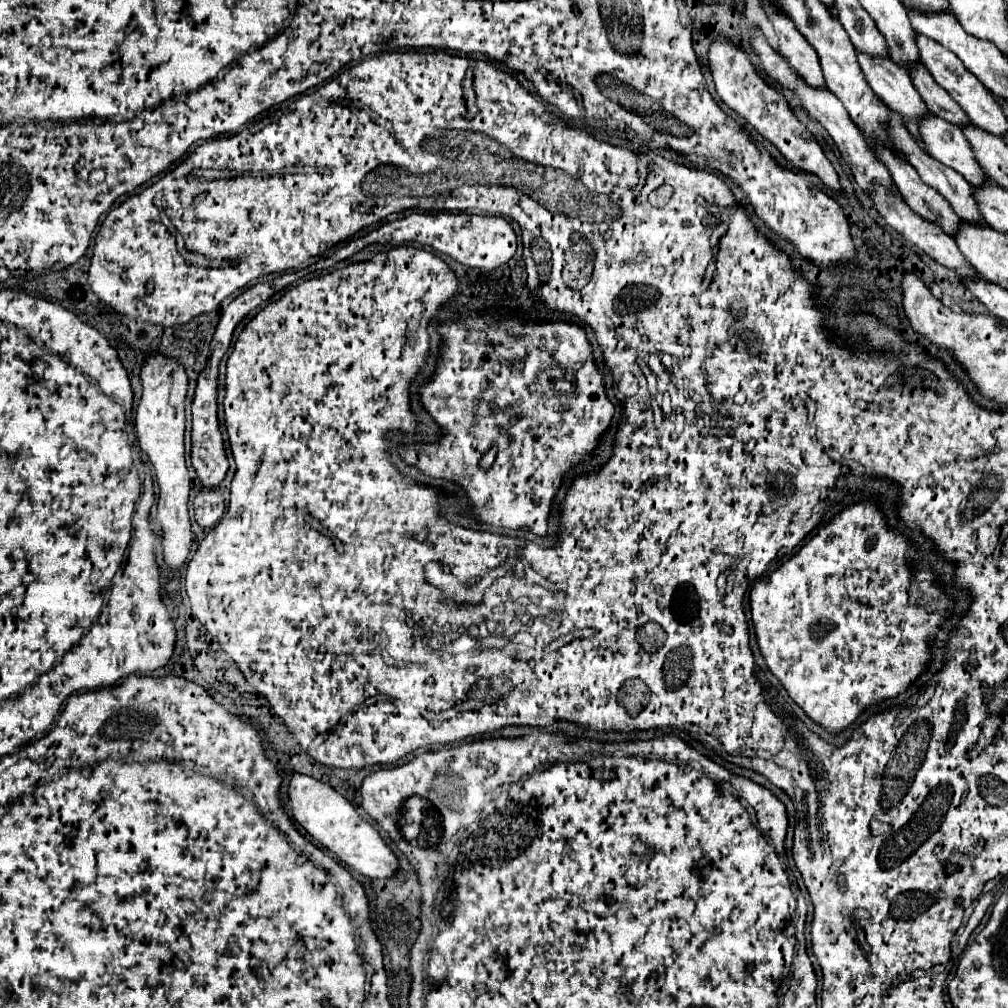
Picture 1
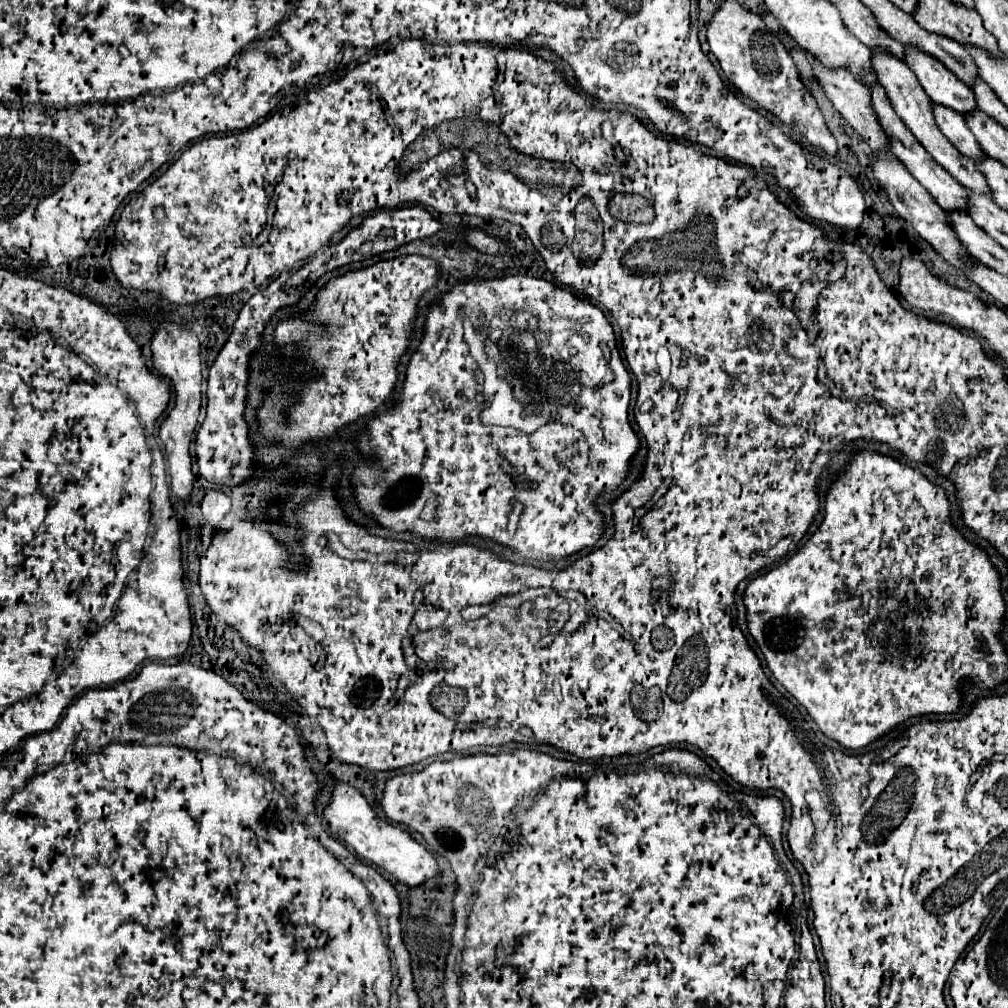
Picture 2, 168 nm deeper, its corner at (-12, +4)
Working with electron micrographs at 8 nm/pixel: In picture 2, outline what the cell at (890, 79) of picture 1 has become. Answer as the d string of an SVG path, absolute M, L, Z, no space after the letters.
M934 104L934 118L938 128L942 130L942 134L968 158L974 160L974 156L982 156L982 148L978 144L978 140L974 140L974 134L970 132L970 128L966 126L966 120L956 114L954 110Z

